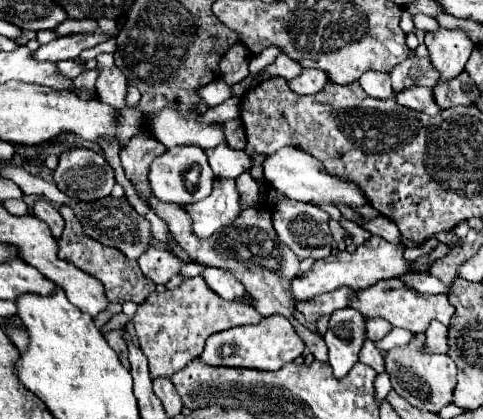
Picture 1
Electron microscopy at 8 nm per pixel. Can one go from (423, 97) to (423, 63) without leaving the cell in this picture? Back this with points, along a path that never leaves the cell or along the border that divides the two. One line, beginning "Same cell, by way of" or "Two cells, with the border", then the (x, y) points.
Two cells, with the border (394, 96), (414, 86), (425, 86), (433, 89)

